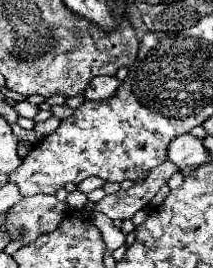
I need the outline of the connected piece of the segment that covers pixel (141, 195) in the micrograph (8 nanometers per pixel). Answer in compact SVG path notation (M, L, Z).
M163 162L147 174L147 178L143 180L141 186L131 186L129 190L119 190L115 194L109 194L103 200L95 202L93 210L103 212L113 220L115 218L119 218L119 220L133 218L135 212L145 208L151 202L151 198L159 192L159 188L165 186L167 180L175 172L179 172L179 168L173 162Z

